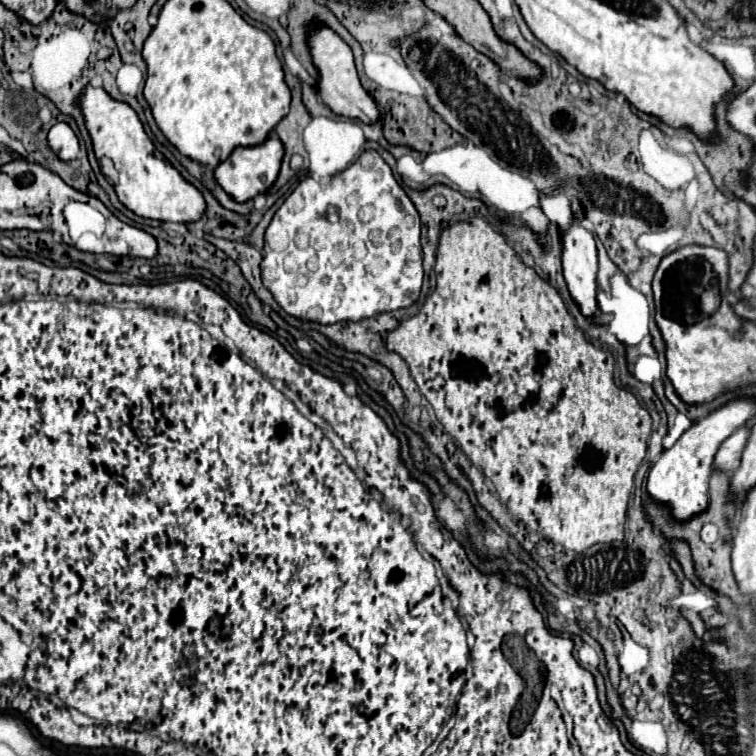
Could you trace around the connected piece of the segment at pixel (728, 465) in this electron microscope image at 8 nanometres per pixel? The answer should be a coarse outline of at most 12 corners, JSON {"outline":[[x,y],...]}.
{"outline":[[739,427],[715,455],[715,467],[725,473],[739,469],[749,427]]}

